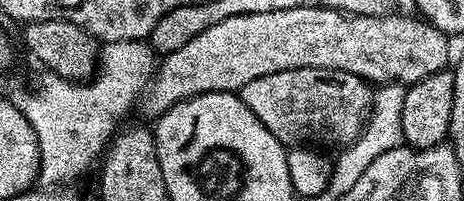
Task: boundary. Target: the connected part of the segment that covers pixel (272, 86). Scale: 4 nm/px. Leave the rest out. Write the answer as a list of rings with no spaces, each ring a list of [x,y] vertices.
[[[338,69],[279,71],[275,75],[263,75],[255,79],[239,91],[242,103],[259,119],[259,123],[263,123],[263,127],[267,127],[267,131],[271,131],[271,135],[275,135],[275,139],[279,139],[286,147],[301,147],[306,143],[341,145],[337,147],[352,145],[369,122],[369,114],[373,111],[373,94],[370,82],[364,81],[359,75],[351,75]]]

